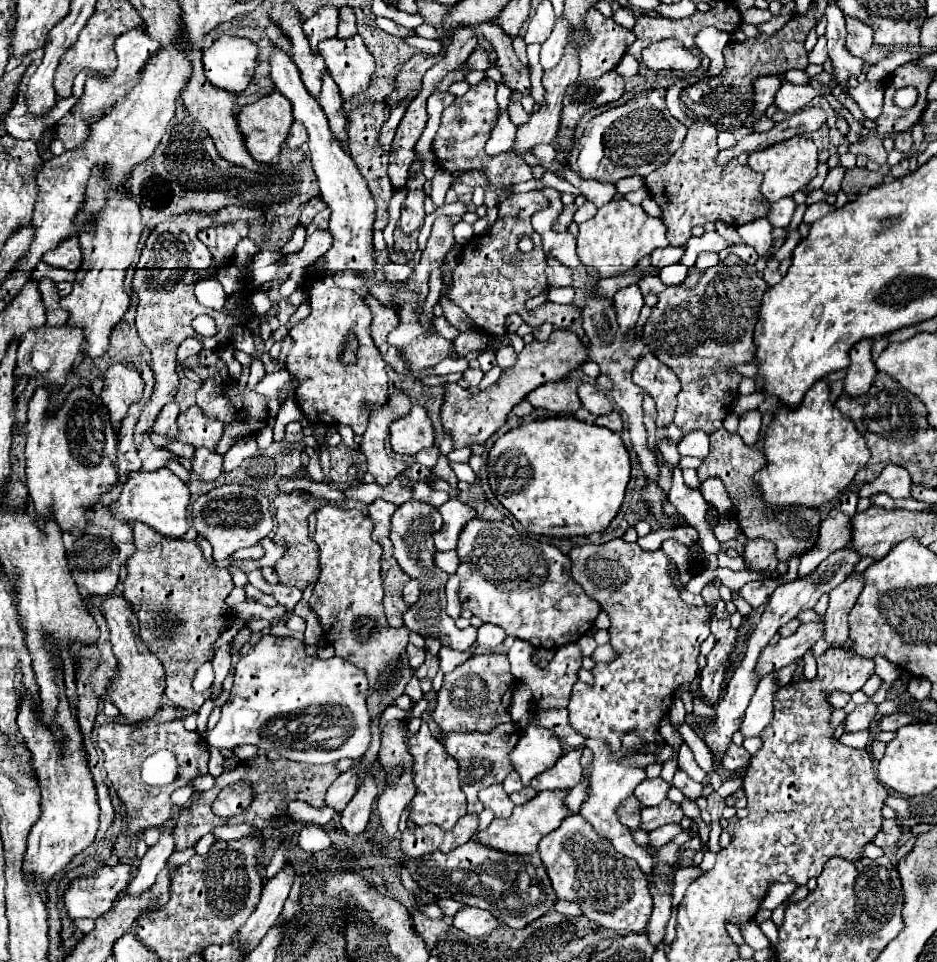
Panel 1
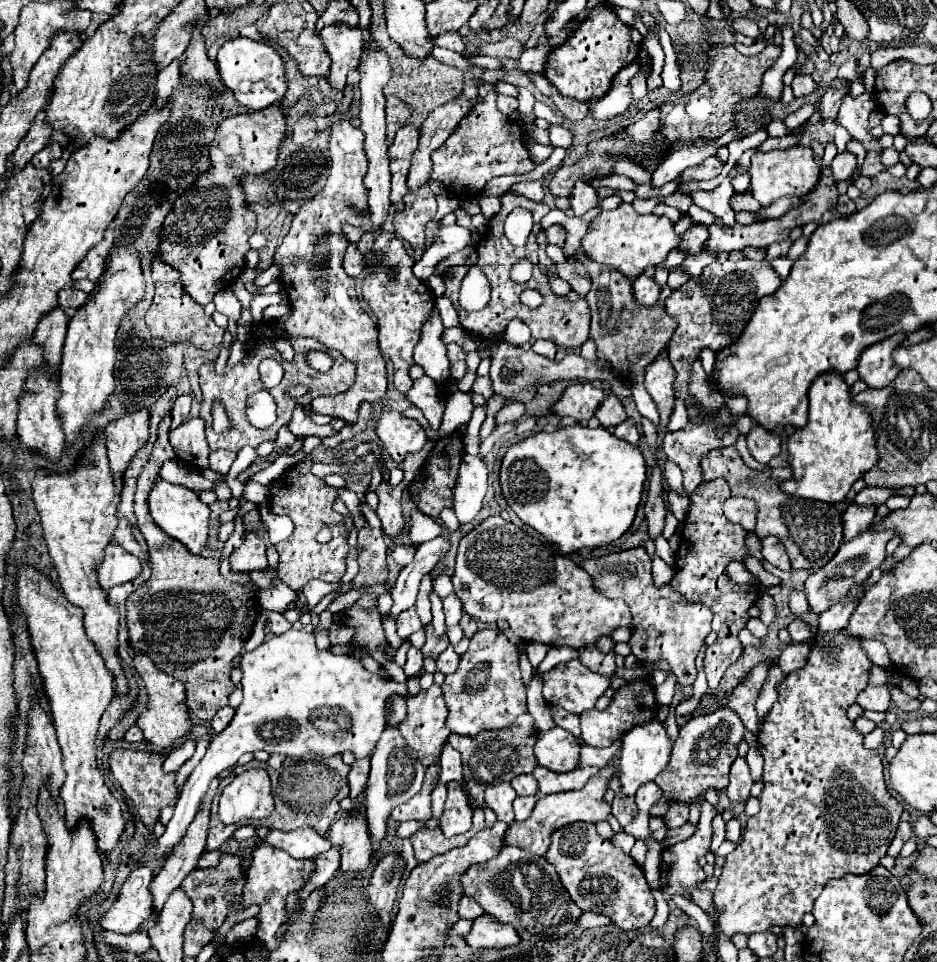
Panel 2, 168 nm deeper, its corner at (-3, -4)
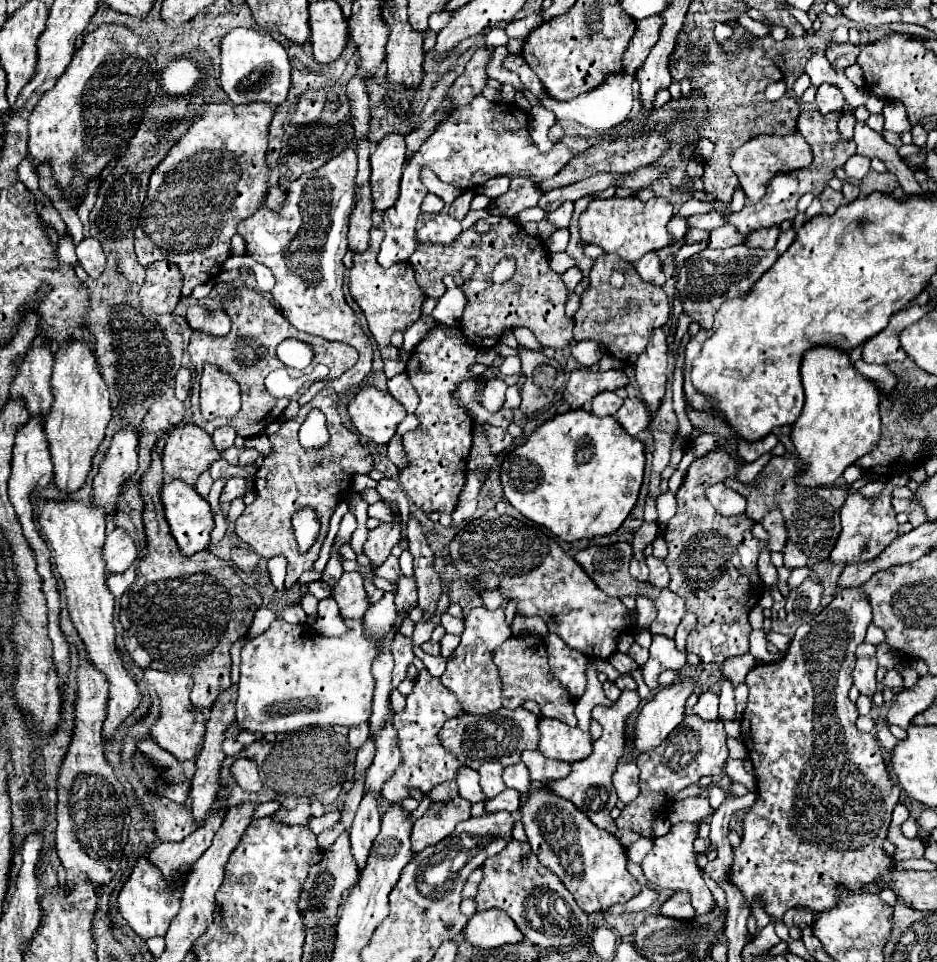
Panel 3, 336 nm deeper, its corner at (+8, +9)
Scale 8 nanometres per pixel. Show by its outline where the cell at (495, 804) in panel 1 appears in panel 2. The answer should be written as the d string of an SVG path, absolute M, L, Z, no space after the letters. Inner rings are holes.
M502 782L498 786L490 786L486 790L486 806L494 810L498 820L512 824L514 822L514 812L512 812L512 802L516 798L514 788L508 782Z

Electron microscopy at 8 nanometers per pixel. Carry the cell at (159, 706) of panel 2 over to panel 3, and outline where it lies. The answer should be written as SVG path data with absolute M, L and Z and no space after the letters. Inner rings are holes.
M145 669L145 677L155 687L161 699L161 717L151 729L153 739L159 743L159 747L175 755L179 761L195 759L197 747L205 737L206 726L203 713L199 717L199 711L195 711L195 707L189 701L189 693L193 689L193 677L189 677L187 673L163 673L155 669Z

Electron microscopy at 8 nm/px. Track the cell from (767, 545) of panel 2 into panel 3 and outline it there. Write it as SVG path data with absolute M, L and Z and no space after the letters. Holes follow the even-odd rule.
M779 509L769 511L761 519L761 525L771 535L771 551L783 551L785 541L789 539L789 533L785 533L785 517L783 517L783 513Z

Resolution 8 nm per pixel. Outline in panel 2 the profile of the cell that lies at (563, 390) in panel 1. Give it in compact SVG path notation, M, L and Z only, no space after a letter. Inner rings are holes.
M574 382L562 392L550 410L560 418L572 416L576 422L586 422L594 416L594 410L606 396L608 394L602 388L596 388L590 382Z

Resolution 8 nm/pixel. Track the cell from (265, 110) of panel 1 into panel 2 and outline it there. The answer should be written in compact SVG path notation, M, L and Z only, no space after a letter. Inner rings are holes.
M278 104L268 106L264 110L258 110L258 112L246 112L246 114L226 118L218 126L216 140L210 146L212 170L208 174L200 176L196 180L196 184L188 192L184 192L184 196L180 196L176 200L176 206L172 208L172 212L166 216L166 220L162 224L160 254L162 254L164 262L168 262L172 268L176 268L182 274L184 290L202 306L212 302L212 298L218 290L230 286L246 266L244 256L250 250L248 240L256 228L256 214L248 212L246 202L244 202L244 194L238 188L238 178L244 172L264 174L264 172L272 170L276 166L278 148L286 138L286 130L288 130L286 114Z

